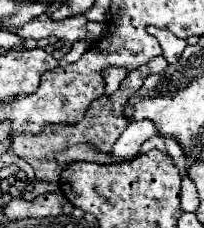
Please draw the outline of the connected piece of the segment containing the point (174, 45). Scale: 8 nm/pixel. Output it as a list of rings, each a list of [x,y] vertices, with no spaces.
[[[156,29],[154,31],[154,35],[158,37],[158,41],[160,41],[160,45],[162,45],[162,55],[166,57],[166,61],[168,63],[176,63],[176,59],[180,59],[180,55],[182,55],[182,51],[184,51],[184,47],[188,45],[184,39],[178,39],[176,35],[172,35],[170,31],[160,31],[160,29]]]

